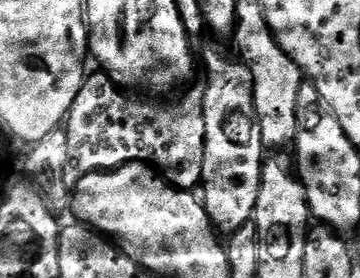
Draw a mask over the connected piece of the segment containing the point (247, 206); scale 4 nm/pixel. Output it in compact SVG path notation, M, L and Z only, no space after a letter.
M221 50L210 56L205 70L209 73L209 79L203 82L207 136L199 190L213 229L230 236L253 217L253 209L259 200L261 163L266 157L267 147L261 143L257 127L251 72L240 60L229 62L228 56Z

